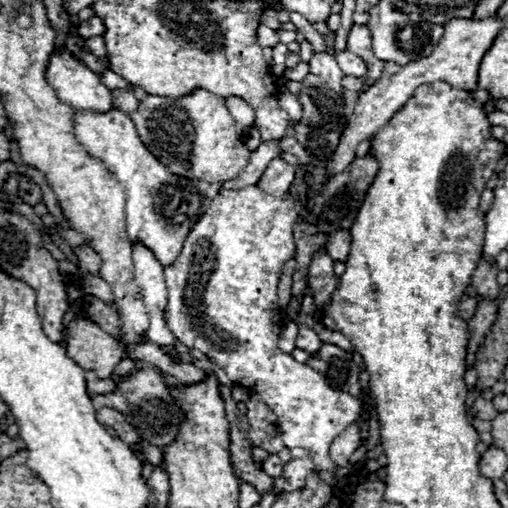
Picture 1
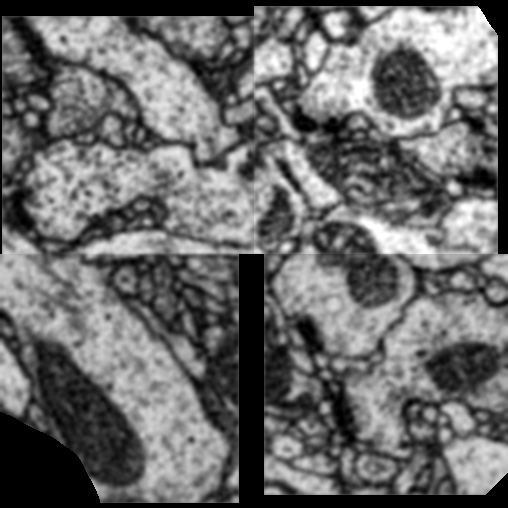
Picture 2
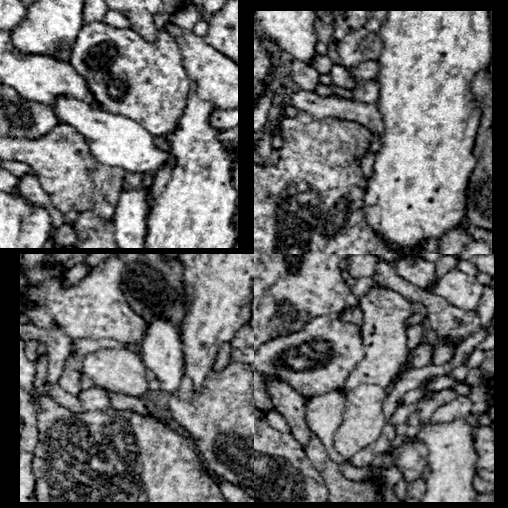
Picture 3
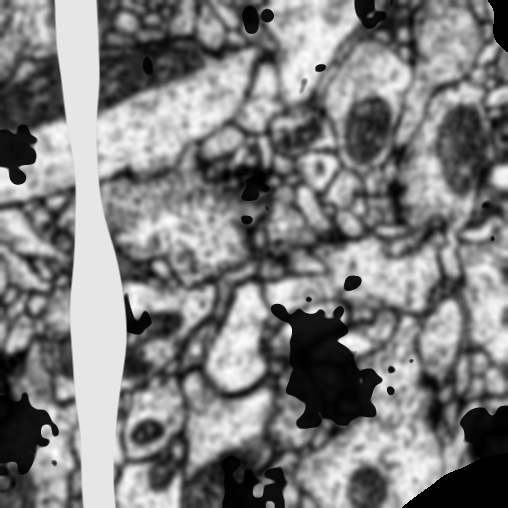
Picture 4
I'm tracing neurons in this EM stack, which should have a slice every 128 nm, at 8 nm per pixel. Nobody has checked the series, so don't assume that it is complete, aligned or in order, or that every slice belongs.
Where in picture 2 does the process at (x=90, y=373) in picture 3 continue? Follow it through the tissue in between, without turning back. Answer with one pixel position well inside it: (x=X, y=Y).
(x=268, y=59)

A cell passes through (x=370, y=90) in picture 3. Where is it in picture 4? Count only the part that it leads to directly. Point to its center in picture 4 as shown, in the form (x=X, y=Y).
(x=8, y=223)

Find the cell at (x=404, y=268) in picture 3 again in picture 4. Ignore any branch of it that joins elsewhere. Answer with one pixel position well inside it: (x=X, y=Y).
(x=211, y=32)

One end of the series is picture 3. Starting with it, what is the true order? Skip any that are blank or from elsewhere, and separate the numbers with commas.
3, 4, 2, 1

